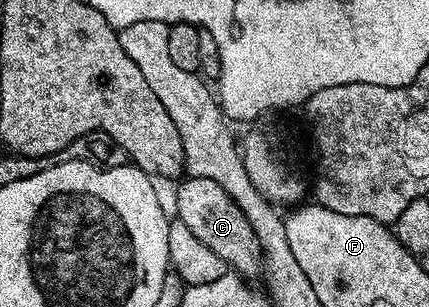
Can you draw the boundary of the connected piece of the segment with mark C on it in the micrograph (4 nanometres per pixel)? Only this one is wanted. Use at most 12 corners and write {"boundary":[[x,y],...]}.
{"boundary":[[207,177],[179,180],[175,214],[240,278],[263,270],[246,213]]}

